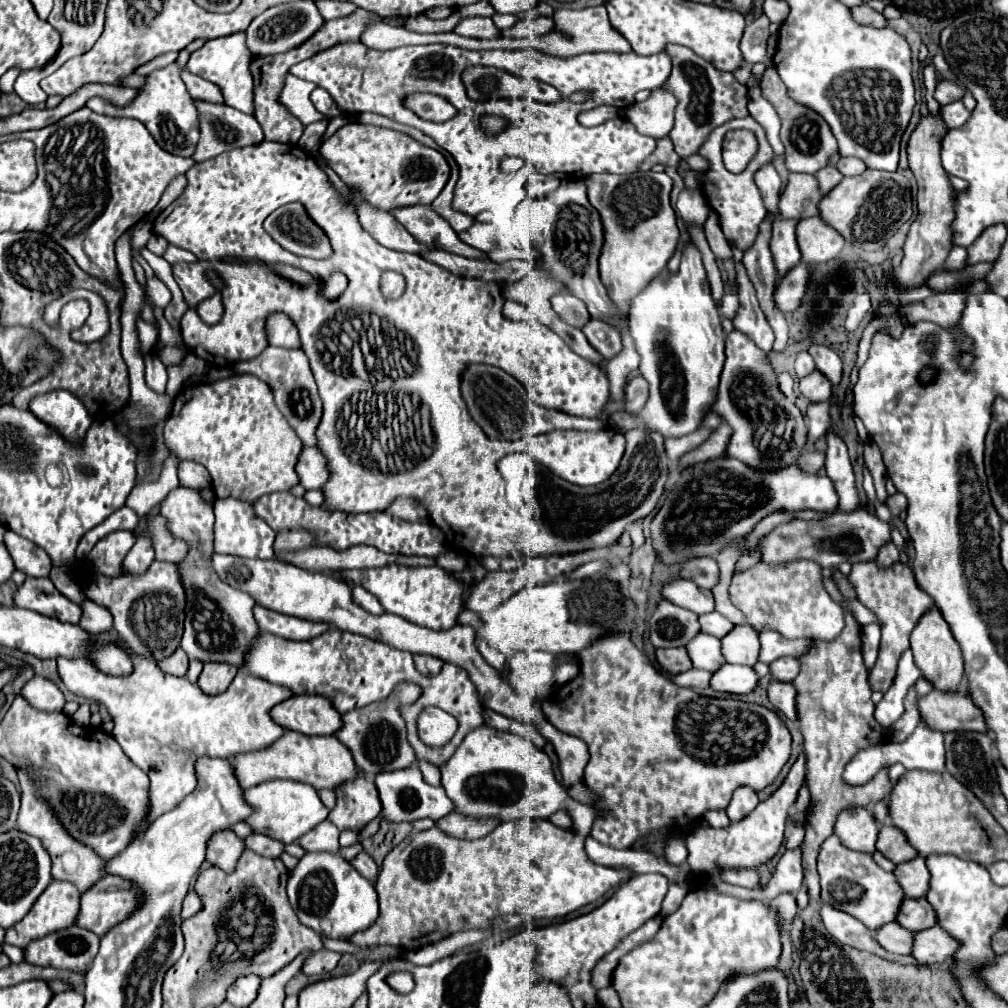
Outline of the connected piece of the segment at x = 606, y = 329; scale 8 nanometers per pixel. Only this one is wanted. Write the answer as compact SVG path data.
M592 318L592 320L582 328L582 332L584 332L584 336L588 338L590 346L592 346L598 354L602 354L604 360L614 358L614 356L622 350L620 332L618 332L614 326L602 322L602 320Z

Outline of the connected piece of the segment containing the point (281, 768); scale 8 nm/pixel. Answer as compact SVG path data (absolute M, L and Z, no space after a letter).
M286 732L270 748L260 752L248 752L234 758L234 772L242 788L256 786L274 778L288 778L312 784L314 788L338 788L352 782L358 776L352 752L336 736L306 736L300 732Z

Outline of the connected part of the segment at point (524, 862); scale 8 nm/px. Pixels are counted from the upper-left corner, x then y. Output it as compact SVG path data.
M520 818L520 820L510 820L510 822L502 822L494 832L490 832L488 836L484 838L478 838L478 840L462 840L462 838L454 838L454 836L448 836L446 832L442 832L440 828L430 828L430 830L424 830L424 832L416 832L408 838L410 842L402 848L396 846L394 850L388 852L388 856L384 858L384 864L382 864L382 872L380 872L380 878L376 882L376 892L378 892L378 900L380 900L380 916L378 920L364 932L356 932L356 936L352 936L352 942L358 944L358 946L374 946L374 944L390 944L390 946L396 946L396 948L402 948L402 950L416 950L420 946L426 946L426 944L434 944L434 942L440 942L442 938L454 934L454 932L460 932L460 930L470 930L470 928L486 928L488 922L496 916L502 916L502 914L524 914L524 916L530 916L530 918L560 918L560 916L566 916L594 900L598 900L604 892L608 892L610 888L614 888L616 884L620 884L622 880L630 878L632 874L630 872L624 872L624 870L616 870L616 868L606 868L606 866L598 866L594 864L592 860L588 860L588 854L584 852L584 836L576 836L574 830L564 830L564 828L558 828L554 826L550 820L530 820L530 818Z

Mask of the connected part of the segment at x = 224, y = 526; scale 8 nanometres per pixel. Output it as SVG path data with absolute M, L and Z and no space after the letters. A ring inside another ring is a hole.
M216 500L214 504L214 552L218 554L232 554L232 556L242 556L242 558L260 558L260 560L268 560L274 558L274 538L276 534L272 532L272 528L268 528L268 524L264 524L264 520L260 520L254 514L254 508L248 502L240 502L240 500Z

